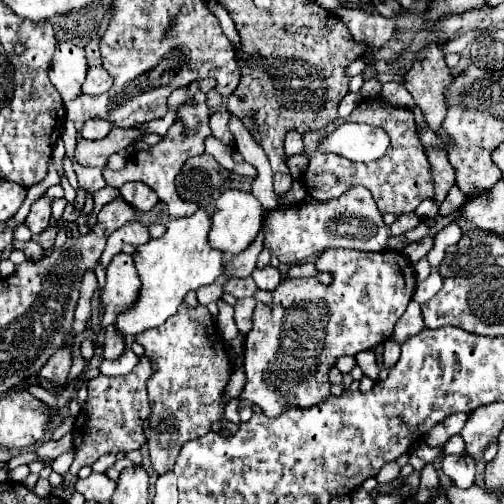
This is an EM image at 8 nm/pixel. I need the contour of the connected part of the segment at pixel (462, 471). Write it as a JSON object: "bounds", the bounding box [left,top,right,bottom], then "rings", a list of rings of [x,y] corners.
{"bounds":[441,454,475,488],"rings":[[[467,454],[445,456],[441,470],[453,480],[457,488],[471,488],[475,482],[475,460]]]}

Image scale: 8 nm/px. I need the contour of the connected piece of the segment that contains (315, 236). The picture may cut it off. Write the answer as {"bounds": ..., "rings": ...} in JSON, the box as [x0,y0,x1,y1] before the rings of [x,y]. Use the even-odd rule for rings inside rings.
{"bounds":[265,186,387,264],"rings":[[[353,186],[337,200],[305,202],[305,214],[301,204],[287,210],[271,210],[265,220],[265,248],[271,250],[283,264],[311,262],[327,248],[353,248],[365,252],[381,252],[387,246],[387,226],[371,196],[363,186]],[[289,220],[295,220],[289,224]]]}

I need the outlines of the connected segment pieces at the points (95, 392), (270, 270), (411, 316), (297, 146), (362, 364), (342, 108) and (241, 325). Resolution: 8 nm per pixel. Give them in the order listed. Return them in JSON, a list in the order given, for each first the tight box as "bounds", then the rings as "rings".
[{"bounds":[69,356,153,477],"rings":[[[141,356],[137,366],[125,376],[103,376],[89,380],[89,396],[73,426],[73,446],[75,457],[69,474],[76,477],[81,464],[91,466],[103,454],[119,454],[139,450],[145,444],[143,422],[149,416],[149,400],[145,384],[153,376],[151,360]]]},{"bounds":[253,266,281,288],"rings":[[[273,266],[257,268],[253,272],[253,280],[259,288],[275,288],[281,282],[281,272],[279,272],[279,268],[273,268]]]},{"bounds":[391,300,425,344],"rings":[[[411,300],[405,314],[397,320],[391,338],[397,344],[403,344],[411,334],[419,334],[423,328],[425,328],[425,324],[423,324],[423,316],[421,316],[421,306],[415,300]]]},{"bounds":[284,130,303,156],"rings":[[[291,130],[287,132],[284,140],[284,151],[287,156],[295,156],[295,154],[303,154],[303,138],[299,132]]]},{"bounds":[355,350,380,381],"rings":[[[374,350],[360,352],[355,356],[355,359],[357,365],[362,369],[366,376],[371,378],[373,381],[378,380],[380,367],[377,364],[376,357],[374,356]]]},{"bounds":[339,92,363,118],"rings":[[[349,92],[349,94],[341,100],[341,104],[339,104],[339,118],[347,118],[361,100],[363,100],[363,96],[361,96],[359,92],[357,92],[357,94]]]},{"bounds":[235,298,255,334],"rings":[[[241,298],[235,304],[235,324],[241,334],[247,334],[251,330],[253,308],[255,308],[255,298]]]}]

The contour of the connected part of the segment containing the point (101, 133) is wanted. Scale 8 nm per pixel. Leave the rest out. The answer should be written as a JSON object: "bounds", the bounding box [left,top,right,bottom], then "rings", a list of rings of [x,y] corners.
{"bounds":[81,120,111,140],"rings":[[[91,120],[91,122],[83,124],[83,128],[81,128],[81,136],[83,136],[85,140],[87,140],[87,138],[89,138],[89,140],[93,140],[93,138],[101,140],[101,138],[105,138],[105,136],[109,134],[109,130],[111,130],[111,124]]]}

